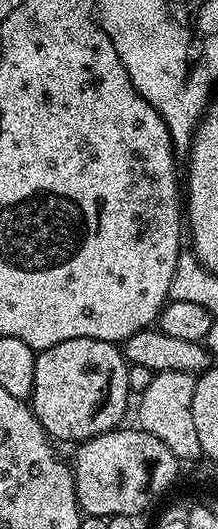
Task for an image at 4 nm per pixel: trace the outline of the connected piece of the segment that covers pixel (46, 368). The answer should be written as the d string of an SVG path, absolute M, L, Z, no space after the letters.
M67 339L67 343L55 343L55 347L43 349L37 353L35 363L35 387L31 398L33 414L39 419L50 438L80 443L90 441L104 433L118 428L125 417L125 408L129 405L129 365L125 354L112 341L103 339Z

